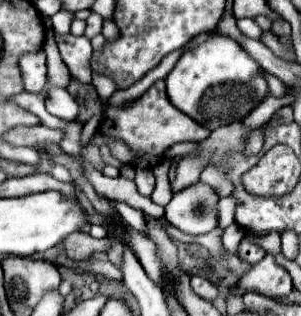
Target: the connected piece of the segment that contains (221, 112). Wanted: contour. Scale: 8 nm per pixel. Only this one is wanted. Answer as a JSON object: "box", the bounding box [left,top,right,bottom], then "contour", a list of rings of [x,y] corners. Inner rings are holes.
{"box":[165,32,269,130],"contour":[[[217,32],[211,40],[207,40],[207,44],[201,44],[181,56],[165,78],[165,84],[171,104],[183,114],[191,116],[195,122],[205,124],[209,130],[245,118],[247,112],[269,92],[257,62],[249,58],[249,54],[245,54],[237,42]]]}

